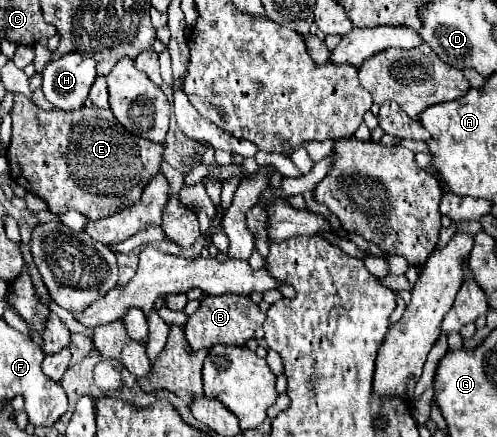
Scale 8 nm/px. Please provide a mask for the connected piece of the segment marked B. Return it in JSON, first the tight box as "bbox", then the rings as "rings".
{"bbox":[185,294,265,350],"rings":[[[201,294],[199,302],[201,306],[195,310],[193,316],[189,316],[185,324],[185,336],[191,350],[211,348],[213,344],[245,344],[265,322],[265,316],[259,306],[251,302],[251,298],[247,298],[245,294]]]}

